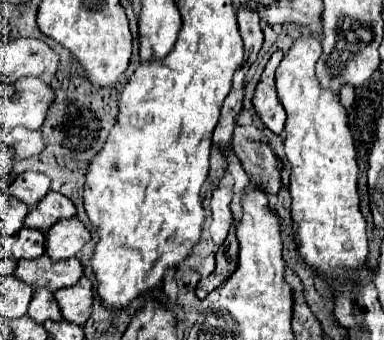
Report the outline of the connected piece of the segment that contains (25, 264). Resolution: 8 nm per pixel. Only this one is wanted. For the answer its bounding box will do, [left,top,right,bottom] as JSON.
[16,255,82,291]

